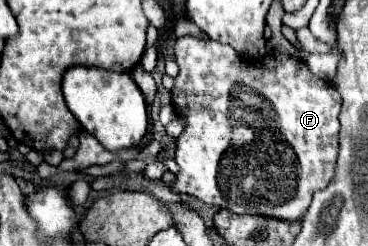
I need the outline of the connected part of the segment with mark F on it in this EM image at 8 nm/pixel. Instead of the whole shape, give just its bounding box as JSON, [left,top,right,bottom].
[166,35,340,221]

